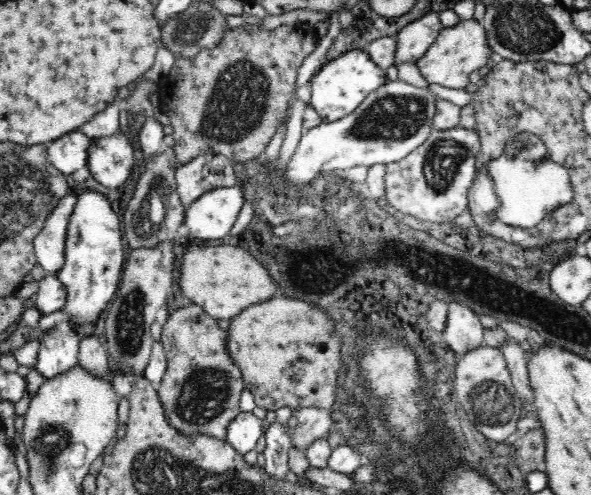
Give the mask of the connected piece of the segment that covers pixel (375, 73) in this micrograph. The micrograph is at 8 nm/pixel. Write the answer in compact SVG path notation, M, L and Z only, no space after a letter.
M352 49L322 65L312 81L311 103L324 123L337 121L353 113L369 93L381 88L387 81L386 70L379 67L366 51Z

